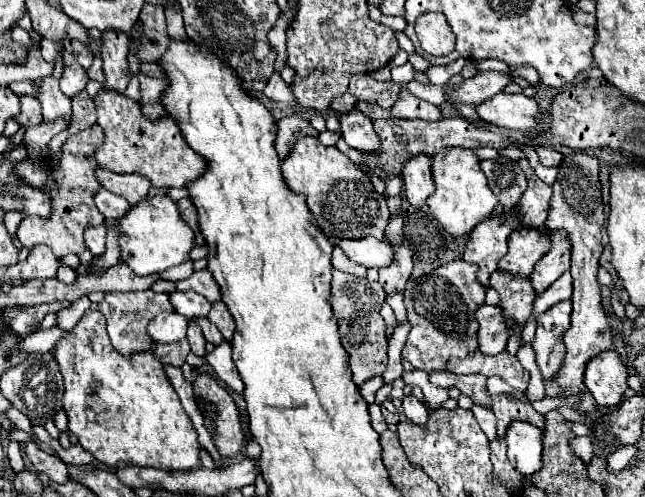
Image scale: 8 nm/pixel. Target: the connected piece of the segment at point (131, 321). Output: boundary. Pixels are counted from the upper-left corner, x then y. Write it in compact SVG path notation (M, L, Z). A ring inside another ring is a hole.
M140 291L140 293L106 293L104 303L100 303L100 311L108 323L108 335L116 351L124 355L132 355L138 351L150 351L152 339L146 333L146 325L152 317L164 311L172 311L168 293L154 293L154 291Z

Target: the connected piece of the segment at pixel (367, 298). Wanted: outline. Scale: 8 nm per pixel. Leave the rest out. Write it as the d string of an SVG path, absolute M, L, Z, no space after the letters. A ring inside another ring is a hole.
M334 271L332 289L330 289L330 305L338 319L340 339L350 355L350 369L354 373L354 383L360 387L364 381L382 375L386 369L386 347L384 341L384 319L380 317L380 309L384 305L386 291L378 283L370 283L366 277L348 275L342 271Z

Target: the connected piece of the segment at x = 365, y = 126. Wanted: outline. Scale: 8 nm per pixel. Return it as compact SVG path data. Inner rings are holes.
M356 111L340 113L340 127L342 127L342 139L360 151L374 153L378 149L378 135L372 129L372 121Z

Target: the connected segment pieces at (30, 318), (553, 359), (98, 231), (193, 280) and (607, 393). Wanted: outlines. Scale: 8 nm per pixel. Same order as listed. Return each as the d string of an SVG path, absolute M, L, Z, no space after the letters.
M46 303L46 305L32 305L26 309L8 309L4 311L4 321L10 325L10 329L18 335L28 335L30 327L40 323L46 313L58 313L60 309L68 307L70 303Z
M560 301L556 303L556 307L544 311L540 319L536 319L536 337L532 341L532 347L536 351L536 363L540 367L544 381L558 371L564 359L562 337L570 327L570 313L572 303Z
M88 227L86 229L86 247L94 257L100 257L106 251L106 227Z
M204 269L204 271L192 273L190 279L176 281L176 289L178 289L178 291L188 291L188 289L192 289L192 291L204 295L206 299L210 299L210 289L214 287L214 283L216 283L216 281L214 281L212 273L210 273L208 269Z
M614 349L594 357L584 373L584 383L592 393L596 405L600 407L620 405L624 391L628 389L626 381L628 381L628 369Z

